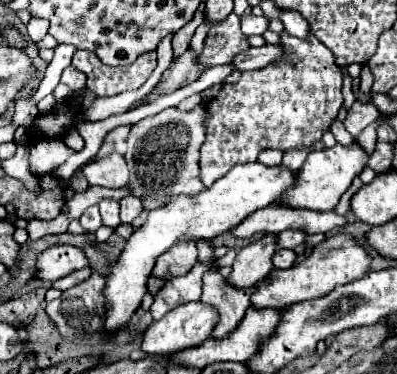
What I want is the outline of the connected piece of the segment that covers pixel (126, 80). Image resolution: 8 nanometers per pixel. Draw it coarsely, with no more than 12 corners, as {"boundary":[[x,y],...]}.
{"boundary":[[77,50],[73,68],[97,96],[137,90],[157,66],[145,52],[127,66],[107,66]]}

